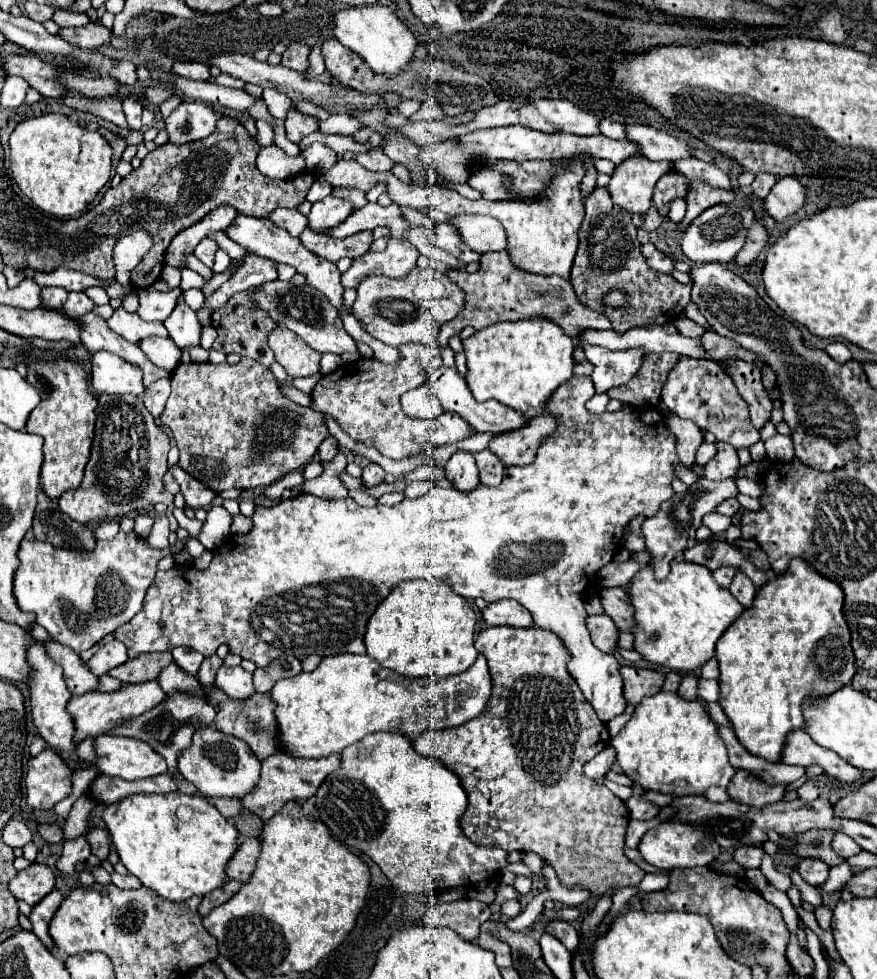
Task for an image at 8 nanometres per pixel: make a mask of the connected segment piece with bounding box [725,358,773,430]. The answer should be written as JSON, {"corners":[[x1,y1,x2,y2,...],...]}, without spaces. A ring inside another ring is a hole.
{"corners":[[727,358,725,364,727,364,727,374,733,378,741,398,749,404,753,426,759,430,765,422,769,422,769,414,773,408,763,384,761,384,759,368,755,368,749,362,737,360,737,358]]}

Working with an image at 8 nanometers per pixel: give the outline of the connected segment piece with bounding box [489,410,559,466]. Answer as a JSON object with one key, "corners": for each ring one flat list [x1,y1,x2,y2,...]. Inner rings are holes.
{"corners":[[541,410,539,414,529,418,523,428,497,434,495,440,489,444,489,450,495,450,495,454,503,458,505,466,531,464,539,446,543,444,543,438,553,434,557,426,559,416,551,414,549,410]]}

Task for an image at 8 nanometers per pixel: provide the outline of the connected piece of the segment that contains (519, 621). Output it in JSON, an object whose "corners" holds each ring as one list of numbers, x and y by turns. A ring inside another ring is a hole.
{"corners":[[515,600,489,602,487,608,481,610,481,616,487,626,517,626,517,628,533,626,531,614]]}

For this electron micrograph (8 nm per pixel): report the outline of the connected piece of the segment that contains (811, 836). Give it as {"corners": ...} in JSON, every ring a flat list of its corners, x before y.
{"corners":[[811,830,807,834,799,834,797,840,799,840,799,846,795,848,795,852,799,856,809,856,809,858,819,858,823,860,825,864,829,866,835,866,835,864,841,864,843,858,837,856,833,850,831,850,831,840,833,840,833,830]]}

